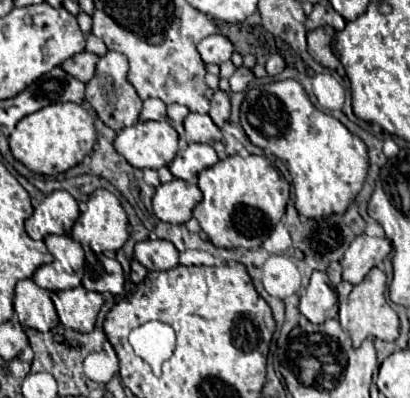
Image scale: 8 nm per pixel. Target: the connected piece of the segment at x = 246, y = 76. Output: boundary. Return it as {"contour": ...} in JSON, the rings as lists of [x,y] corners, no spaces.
{"contour":[[[239,66],[239,68],[235,70],[235,74],[229,78],[229,82],[231,82],[231,90],[233,90],[233,92],[241,92],[253,78],[255,78],[255,76],[253,76],[253,72],[251,72],[249,68]]]}

